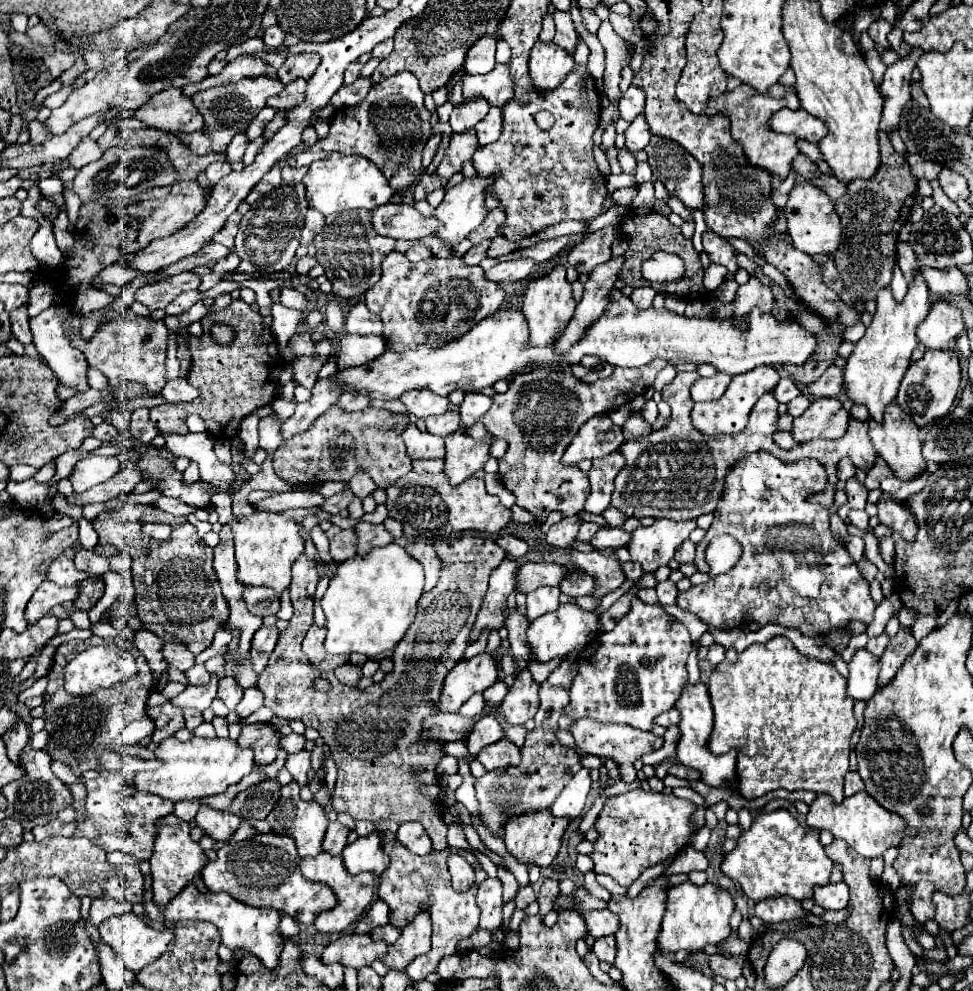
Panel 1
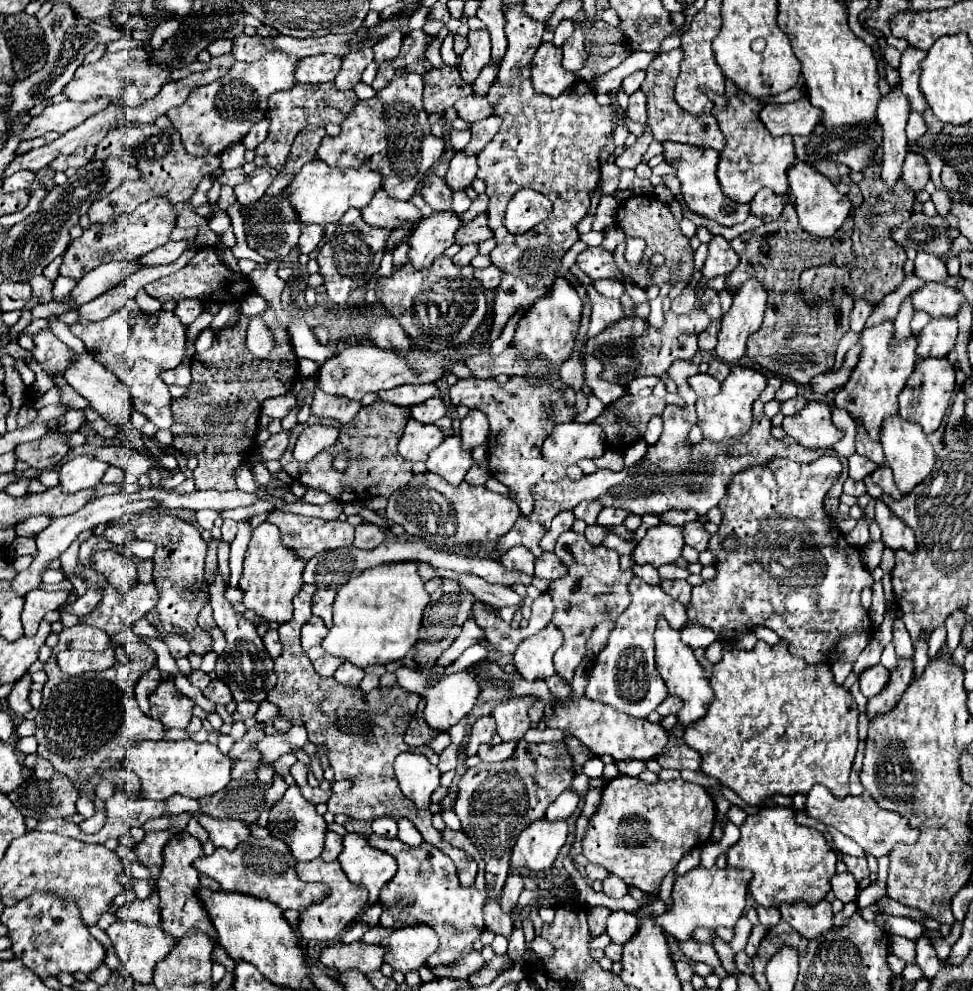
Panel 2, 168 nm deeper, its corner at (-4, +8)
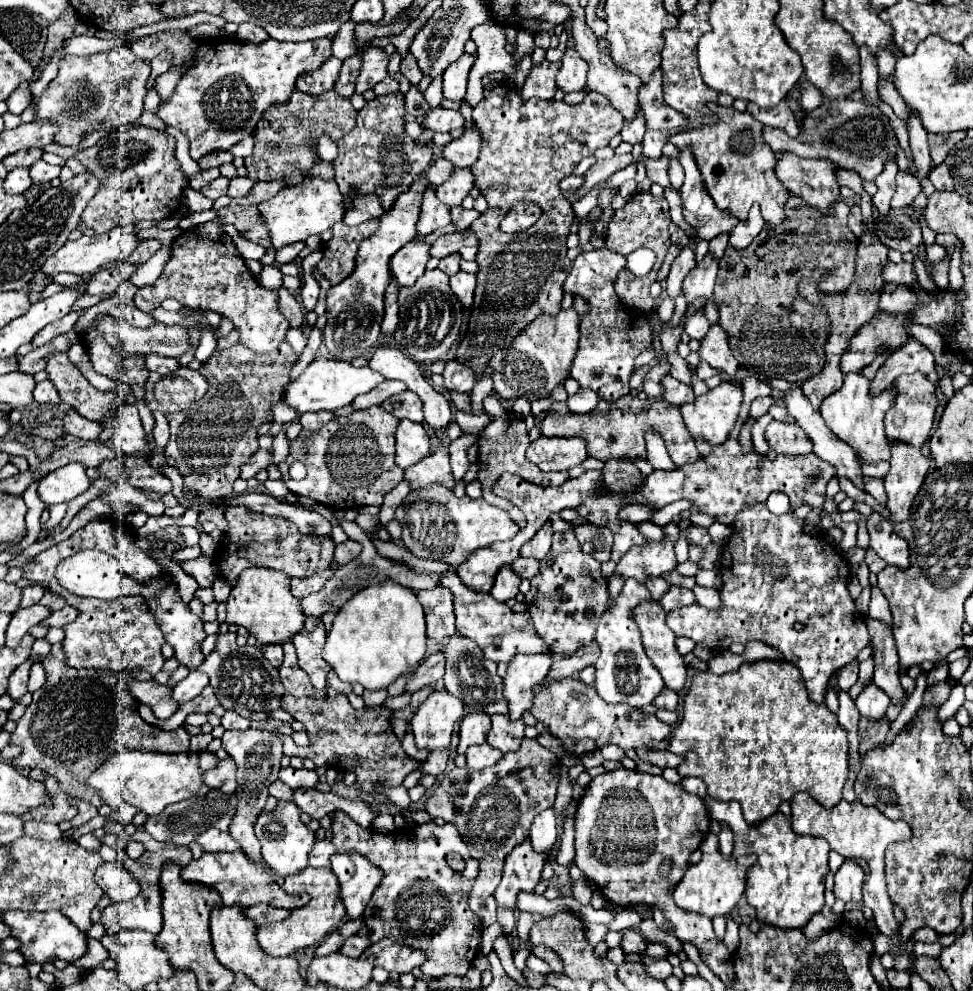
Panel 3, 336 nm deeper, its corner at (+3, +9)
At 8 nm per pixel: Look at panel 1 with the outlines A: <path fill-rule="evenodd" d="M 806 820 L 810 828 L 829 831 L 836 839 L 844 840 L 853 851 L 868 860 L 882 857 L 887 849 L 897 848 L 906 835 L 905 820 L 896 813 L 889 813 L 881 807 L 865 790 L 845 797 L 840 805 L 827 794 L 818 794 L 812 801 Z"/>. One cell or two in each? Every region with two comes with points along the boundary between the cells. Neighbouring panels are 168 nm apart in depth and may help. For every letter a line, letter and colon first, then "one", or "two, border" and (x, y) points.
A: one

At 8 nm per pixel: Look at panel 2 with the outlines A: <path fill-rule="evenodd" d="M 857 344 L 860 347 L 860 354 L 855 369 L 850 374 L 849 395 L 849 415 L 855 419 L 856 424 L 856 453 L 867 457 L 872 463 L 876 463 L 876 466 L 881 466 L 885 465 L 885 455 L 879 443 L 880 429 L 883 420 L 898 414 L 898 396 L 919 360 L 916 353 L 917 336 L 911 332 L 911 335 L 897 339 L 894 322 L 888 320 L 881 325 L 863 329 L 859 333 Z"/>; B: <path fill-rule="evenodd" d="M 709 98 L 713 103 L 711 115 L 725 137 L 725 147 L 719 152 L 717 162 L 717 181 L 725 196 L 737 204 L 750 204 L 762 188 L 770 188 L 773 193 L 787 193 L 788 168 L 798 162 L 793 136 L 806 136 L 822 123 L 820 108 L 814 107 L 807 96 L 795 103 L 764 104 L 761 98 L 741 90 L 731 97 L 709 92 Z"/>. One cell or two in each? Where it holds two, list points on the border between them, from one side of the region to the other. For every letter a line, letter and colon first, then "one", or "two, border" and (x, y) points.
A: two, border (855, 420), (858, 419), (867, 434), (878, 441)
B: two, border (765, 104), (759, 111), (758, 116), (767, 130), (776, 136), (784, 133), (792, 136)

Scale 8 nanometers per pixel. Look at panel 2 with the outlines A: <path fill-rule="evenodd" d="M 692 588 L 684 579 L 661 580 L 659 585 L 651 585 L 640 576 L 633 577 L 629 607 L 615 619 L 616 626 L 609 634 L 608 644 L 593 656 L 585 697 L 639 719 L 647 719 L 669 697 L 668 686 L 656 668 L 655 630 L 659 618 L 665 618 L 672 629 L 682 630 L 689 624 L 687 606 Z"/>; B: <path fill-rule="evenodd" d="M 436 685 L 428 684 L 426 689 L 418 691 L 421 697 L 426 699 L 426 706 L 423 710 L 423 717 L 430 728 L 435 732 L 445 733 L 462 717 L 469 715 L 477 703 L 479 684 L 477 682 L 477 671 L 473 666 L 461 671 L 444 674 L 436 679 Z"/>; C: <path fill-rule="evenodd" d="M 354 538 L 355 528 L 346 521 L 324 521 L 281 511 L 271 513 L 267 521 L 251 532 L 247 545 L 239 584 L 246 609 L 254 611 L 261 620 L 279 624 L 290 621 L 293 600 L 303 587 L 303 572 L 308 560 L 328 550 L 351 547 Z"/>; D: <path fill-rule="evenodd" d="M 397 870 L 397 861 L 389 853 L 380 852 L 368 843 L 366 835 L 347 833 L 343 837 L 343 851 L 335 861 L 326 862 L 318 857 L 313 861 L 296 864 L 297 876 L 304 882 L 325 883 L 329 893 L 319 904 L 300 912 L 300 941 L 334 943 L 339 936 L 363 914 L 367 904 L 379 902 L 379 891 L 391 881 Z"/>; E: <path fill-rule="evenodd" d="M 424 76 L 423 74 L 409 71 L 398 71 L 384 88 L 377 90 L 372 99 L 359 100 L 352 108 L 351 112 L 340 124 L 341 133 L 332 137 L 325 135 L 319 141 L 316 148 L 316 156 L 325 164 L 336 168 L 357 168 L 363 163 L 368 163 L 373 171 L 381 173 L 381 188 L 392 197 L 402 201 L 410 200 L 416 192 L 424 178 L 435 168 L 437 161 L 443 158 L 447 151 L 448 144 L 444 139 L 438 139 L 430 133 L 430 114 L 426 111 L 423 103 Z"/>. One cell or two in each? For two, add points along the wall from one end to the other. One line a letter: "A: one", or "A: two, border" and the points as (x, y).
A: two, border (658, 586), (669, 596), (686, 606)
B: one
C: two, border (267, 521), (272, 522), (279, 528), (280, 539), (288, 547), (307, 560)
D: two, border (337, 858), (347, 878), (353, 883), (358, 883), (366, 891), (369, 902)
E: one

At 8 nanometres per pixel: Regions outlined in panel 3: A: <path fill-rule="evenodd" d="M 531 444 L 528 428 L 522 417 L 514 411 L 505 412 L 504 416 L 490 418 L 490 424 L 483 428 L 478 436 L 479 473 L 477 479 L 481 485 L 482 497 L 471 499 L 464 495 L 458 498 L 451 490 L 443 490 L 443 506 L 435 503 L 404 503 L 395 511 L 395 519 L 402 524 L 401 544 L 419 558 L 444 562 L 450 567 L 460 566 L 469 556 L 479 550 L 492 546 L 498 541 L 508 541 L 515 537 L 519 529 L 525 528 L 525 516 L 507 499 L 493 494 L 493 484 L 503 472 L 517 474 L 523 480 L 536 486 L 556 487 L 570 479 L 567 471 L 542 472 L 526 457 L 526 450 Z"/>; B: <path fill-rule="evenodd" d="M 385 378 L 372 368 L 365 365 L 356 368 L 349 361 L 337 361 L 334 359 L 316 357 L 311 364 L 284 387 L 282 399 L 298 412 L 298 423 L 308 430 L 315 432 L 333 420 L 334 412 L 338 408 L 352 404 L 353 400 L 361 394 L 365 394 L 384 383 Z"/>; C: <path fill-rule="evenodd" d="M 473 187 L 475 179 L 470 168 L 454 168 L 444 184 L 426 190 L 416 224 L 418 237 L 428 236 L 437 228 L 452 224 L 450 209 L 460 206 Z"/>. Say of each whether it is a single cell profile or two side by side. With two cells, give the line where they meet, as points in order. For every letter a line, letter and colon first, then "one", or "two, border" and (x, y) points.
A: two, border (481, 497), (491, 505), (502, 508), (520, 528)
B: two, border (332, 411), (307, 411), (298, 415)
C: two, border (434, 189), (436, 197), (449, 209)

